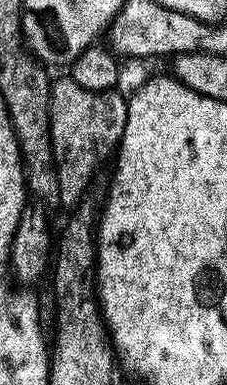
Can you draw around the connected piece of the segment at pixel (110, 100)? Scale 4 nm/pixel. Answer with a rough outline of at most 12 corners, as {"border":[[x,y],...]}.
{"border":[[50,85],[59,205],[122,143],[127,97]]}

